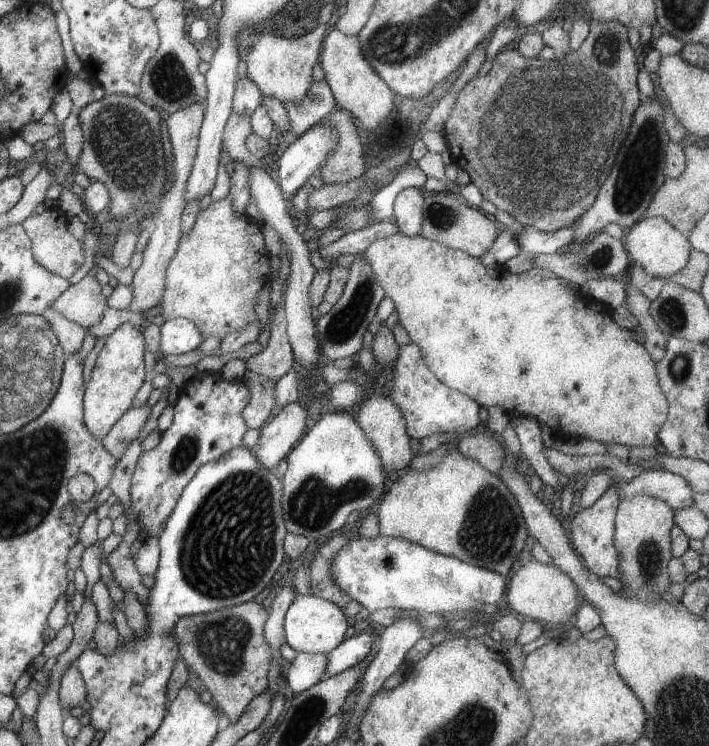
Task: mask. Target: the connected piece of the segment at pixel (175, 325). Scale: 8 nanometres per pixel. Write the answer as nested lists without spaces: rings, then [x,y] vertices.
[[[186,318],[159,320],[158,325],[160,327],[158,352],[162,357],[167,354],[189,352],[198,348],[203,340],[198,326]]]

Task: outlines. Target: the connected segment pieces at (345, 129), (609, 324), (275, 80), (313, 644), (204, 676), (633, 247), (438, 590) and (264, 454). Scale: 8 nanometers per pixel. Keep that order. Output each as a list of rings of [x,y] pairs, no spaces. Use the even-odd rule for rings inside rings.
[[[345,109],[335,110],[325,115],[319,123],[329,125],[336,132],[336,147],[325,164],[317,170],[324,184],[341,184],[363,175],[369,163],[369,159],[361,154],[361,142],[359,142],[359,130],[357,130],[356,118]]]
[[[401,232],[377,239],[369,243],[360,252],[364,263],[369,263],[379,284],[383,287],[384,296],[388,296],[397,312],[399,326],[407,332],[410,341],[418,346],[427,368],[450,389],[459,391],[471,397],[480,406],[491,408],[499,405],[509,414],[534,416],[536,421],[545,428],[559,430],[563,434],[577,436],[577,439],[587,439],[604,444],[622,444],[624,446],[652,446],[658,443],[657,433],[665,422],[668,402],[662,388],[658,386],[655,361],[644,349],[643,343],[637,343],[629,330],[619,327],[610,316],[610,310],[601,303],[585,299],[579,290],[573,290],[568,281],[555,276],[551,270],[536,269],[528,272],[512,274],[511,270],[502,265],[485,267],[482,262],[461,250],[450,249],[438,242],[423,238],[420,234],[414,237],[405,236]]]
[[[332,22],[318,24],[309,33],[290,39],[271,35],[271,33],[256,36],[249,33],[244,42],[251,47],[249,53],[244,57],[247,65],[245,76],[258,86],[263,97],[271,97],[282,103],[297,104],[313,82],[311,68],[317,62],[322,38],[331,28]]]
[[[297,594],[284,614],[285,643],[298,653],[327,655],[343,640],[343,633],[347,630],[345,617],[343,611],[335,603],[330,603],[311,594]]]
[[[251,600],[205,614],[182,616],[173,623],[172,637],[178,646],[179,659],[184,661],[191,672],[197,674],[202,685],[211,693],[212,704],[219,714],[228,716],[231,723],[244,712],[254,696],[268,690],[266,676],[270,649],[263,640],[263,627],[267,617],[268,613],[263,607]]]
[[[663,217],[639,218],[622,238],[628,259],[639,264],[647,274],[665,279],[681,270],[691,250],[687,234],[673,228]]]
[[[355,533],[332,557],[330,570],[338,589],[369,612],[377,609],[409,609],[436,615],[451,610],[474,612],[481,604],[500,606],[507,586],[503,575],[455,557],[427,550],[400,538],[377,536],[365,540]]]
[[[295,400],[279,408],[269,424],[260,428],[258,442],[252,452],[261,466],[273,470],[277,462],[287,456],[302,436],[305,416],[307,410]]]

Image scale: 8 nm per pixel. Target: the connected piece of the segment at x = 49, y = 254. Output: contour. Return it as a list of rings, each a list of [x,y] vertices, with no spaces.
[[[51,206],[41,214],[31,214],[22,222],[22,227],[30,238],[33,258],[49,272],[69,278],[83,262],[82,242],[71,235],[67,227],[67,216],[57,206]]]

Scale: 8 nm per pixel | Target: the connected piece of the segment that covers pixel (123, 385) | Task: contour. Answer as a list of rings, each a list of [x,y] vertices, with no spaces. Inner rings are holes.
[[[123,321],[109,336],[99,351],[91,371],[91,378],[85,385],[82,398],[82,417],[85,428],[102,438],[130,407],[135,393],[149,375],[143,370],[143,353],[147,350],[140,328]]]

